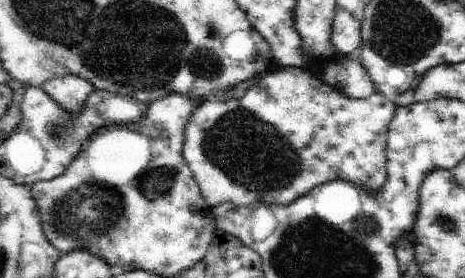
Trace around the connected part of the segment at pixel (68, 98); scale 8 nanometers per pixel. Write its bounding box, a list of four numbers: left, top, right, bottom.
[41,76,94,114]

